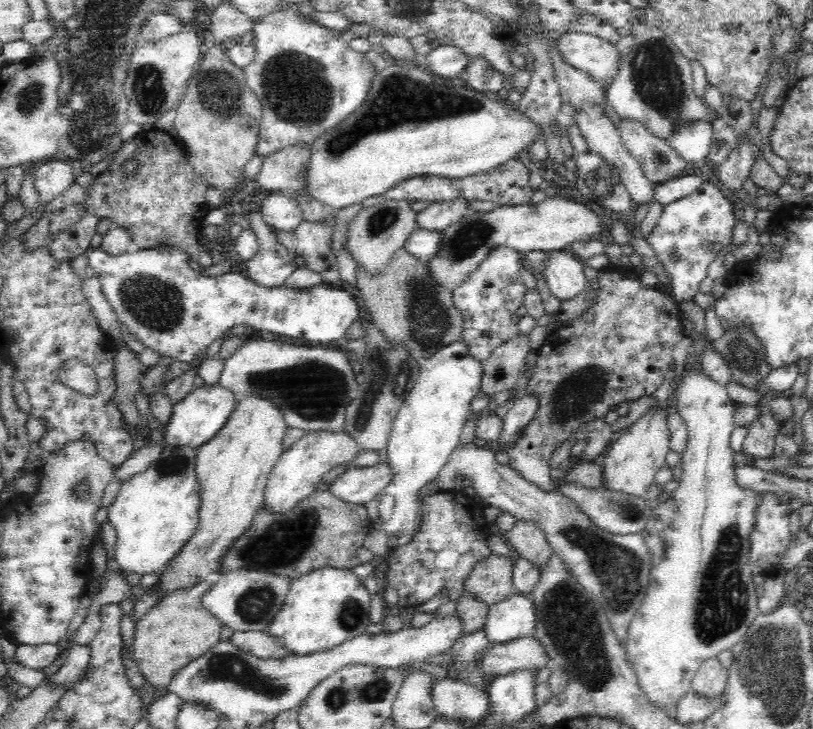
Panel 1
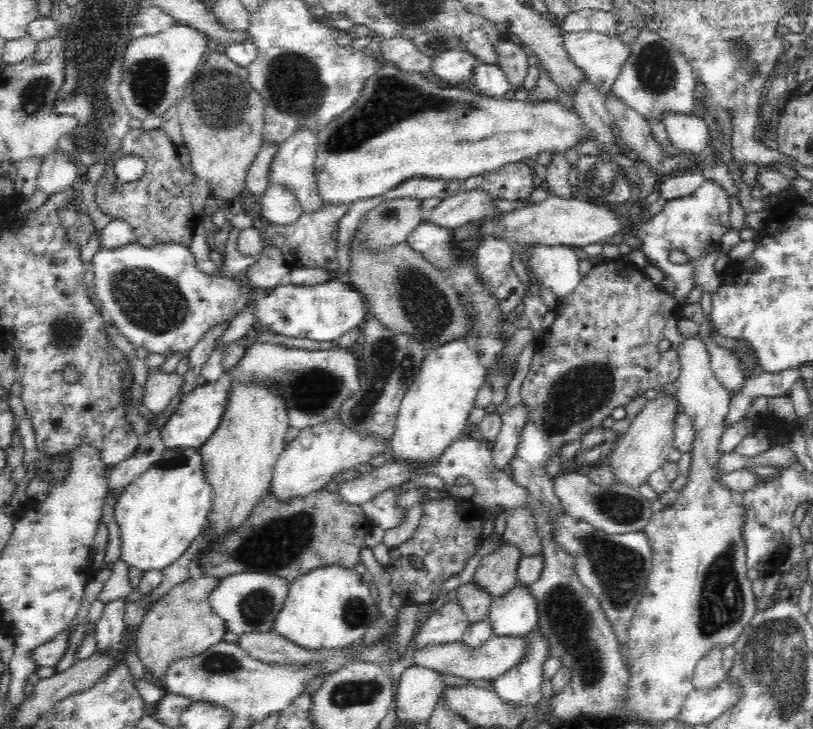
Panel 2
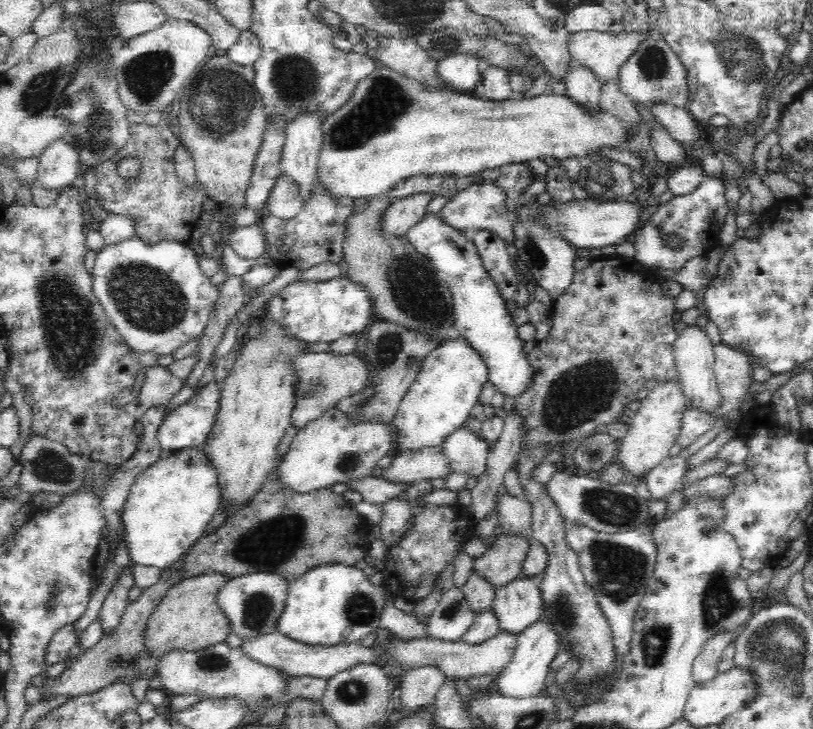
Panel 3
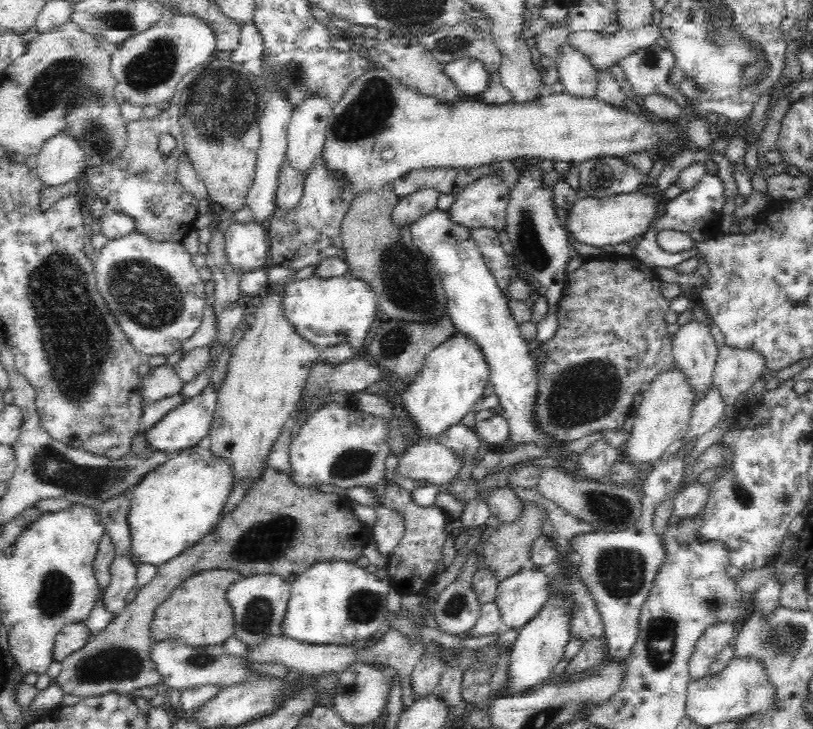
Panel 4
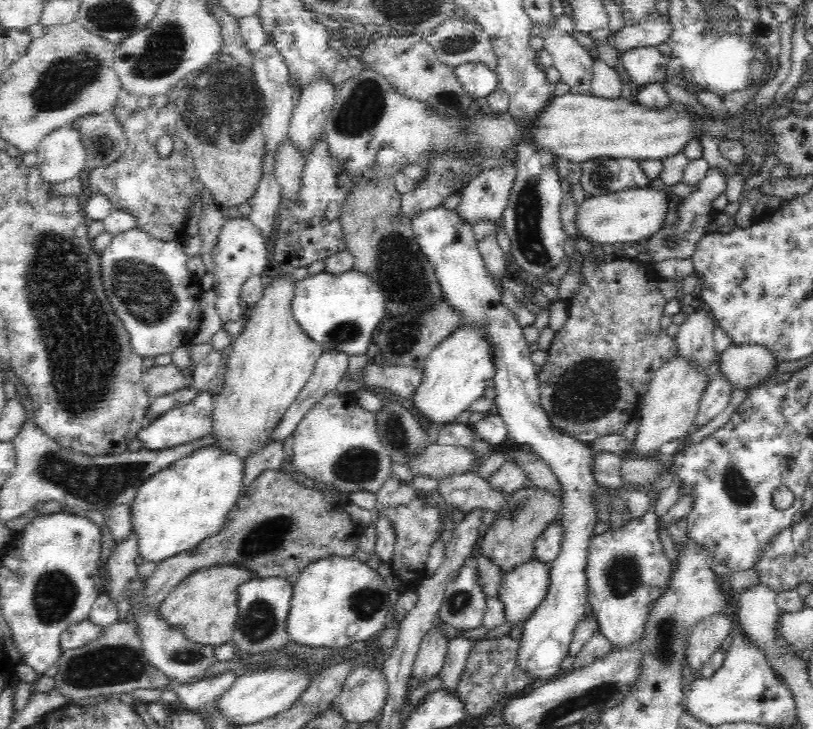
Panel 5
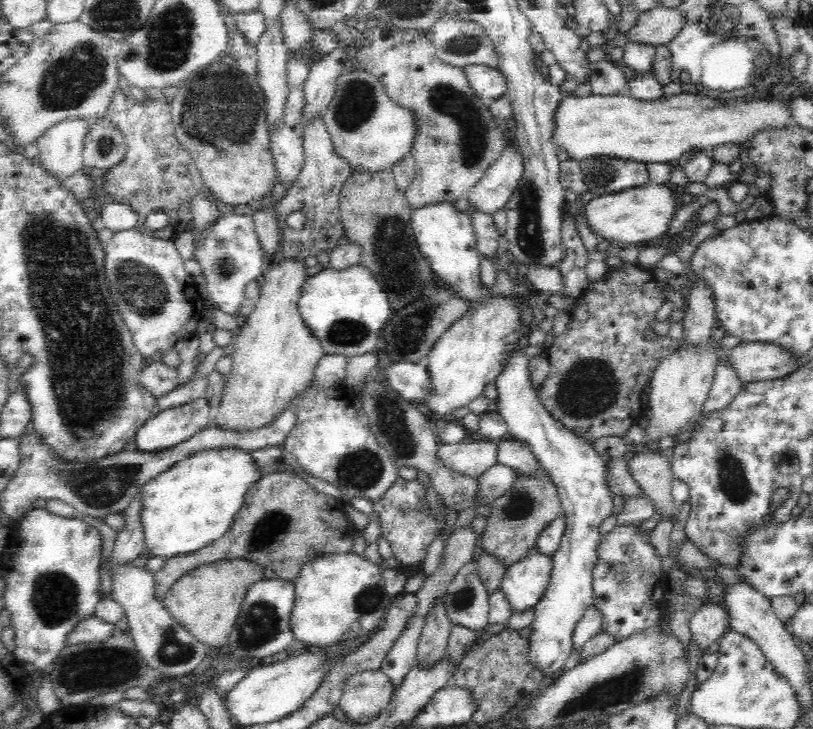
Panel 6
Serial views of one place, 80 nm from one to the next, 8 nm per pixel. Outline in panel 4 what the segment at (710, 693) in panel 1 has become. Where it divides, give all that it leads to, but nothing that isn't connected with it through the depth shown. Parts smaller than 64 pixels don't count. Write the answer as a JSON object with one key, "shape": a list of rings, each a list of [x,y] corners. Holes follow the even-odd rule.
{"shape":[[[719,621],[704,630],[694,643],[687,660],[690,680],[708,675],[708,667],[716,655],[736,637],[739,626],[733,622]]]}

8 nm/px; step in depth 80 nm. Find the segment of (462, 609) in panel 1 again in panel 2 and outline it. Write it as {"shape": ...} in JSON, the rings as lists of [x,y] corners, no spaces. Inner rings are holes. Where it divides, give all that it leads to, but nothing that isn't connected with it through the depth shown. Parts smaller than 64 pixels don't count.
{"shape":[[[476,581],[466,582],[457,588],[457,597],[462,607],[465,608],[466,617],[471,624],[488,617],[492,602],[492,595]]]}

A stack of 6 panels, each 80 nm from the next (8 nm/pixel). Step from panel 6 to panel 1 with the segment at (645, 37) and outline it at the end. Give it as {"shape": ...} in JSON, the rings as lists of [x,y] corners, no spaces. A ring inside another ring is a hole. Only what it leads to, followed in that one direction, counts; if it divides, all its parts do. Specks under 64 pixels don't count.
{"shape":[[[570,31],[562,33],[557,41],[564,60],[586,72],[590,80],[598,84],[607,105],[606,90],[618,74],[618,64],[623,58],[620,56],[620,50],[616,48],[616,43],[594,33]]]}

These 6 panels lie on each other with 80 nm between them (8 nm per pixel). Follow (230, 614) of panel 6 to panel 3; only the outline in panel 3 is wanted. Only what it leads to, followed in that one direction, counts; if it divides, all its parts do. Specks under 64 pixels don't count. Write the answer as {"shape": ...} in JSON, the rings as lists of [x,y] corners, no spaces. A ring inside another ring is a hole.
{"shape":[[[221,572],[202,573],[190,577],[172,586],[166,598],[160,601],[144,632],[144,640],[148,651],[155,657],[170,649],[188,649],[197,651],[215,644],[225,642],[231,633],[231,625],[226,611],[218,605],[218,592],[226,586],[232,576]]]}

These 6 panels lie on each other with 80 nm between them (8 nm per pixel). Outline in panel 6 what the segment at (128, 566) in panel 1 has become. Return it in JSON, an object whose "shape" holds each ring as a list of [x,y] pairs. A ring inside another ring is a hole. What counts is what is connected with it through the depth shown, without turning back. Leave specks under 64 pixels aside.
{"shape":[[[236,447],[202,449],[173,464],[142,490],[145,552],[170,559],[190,554],[230,530],[246,494],[274,468],[258,467],[254,456]]]}

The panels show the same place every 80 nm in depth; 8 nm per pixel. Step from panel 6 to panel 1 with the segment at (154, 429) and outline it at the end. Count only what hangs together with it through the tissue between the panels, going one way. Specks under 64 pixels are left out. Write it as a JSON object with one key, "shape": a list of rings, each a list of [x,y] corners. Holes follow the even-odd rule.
{"shape":[[[219,383],[194,388],[178,404],[173,404],[170,422],[164,426],[162,442],[168,446],[201,447],[226,424],[236,406],[237,397]]]}

